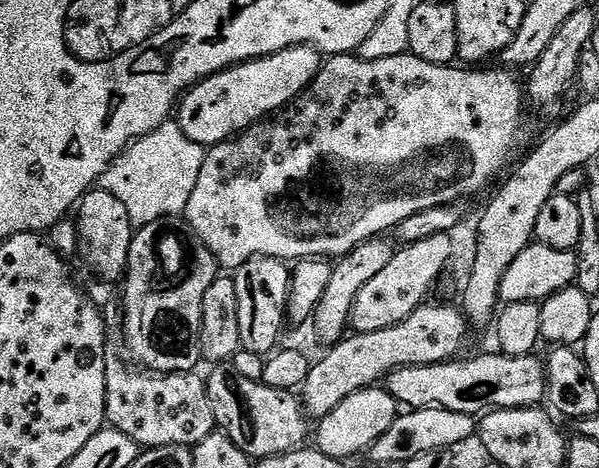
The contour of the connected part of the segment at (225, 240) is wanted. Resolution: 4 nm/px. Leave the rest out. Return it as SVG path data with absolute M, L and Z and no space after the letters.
M354 54L329 57L309 88L305 88L292 103L286 105L280 114L258 121L237 138L215 144L207 151L200 178L196 182L196 190L192 190L192 198L188 198L188 206L184 213L186 223L202 239L204 246L212 250L219 265L223 269L233 270L257 256L274 256L277 260L287 262L311 258L341 258L347 256L356 245L381 237L389 228L390 231L397 229L398 224L404 222L404 218L412 218L412 214L420 214L420 210L432 210L432 206L458 204L465 196L474 196L477 192L484 191L490 183L493 185L507 171L506 163L509 162L510 155L522 136L524 88L523 85L522 88L518 85L518 80L514 77L517 75L513 71L482 71L486 70L424 62L424 58L416 58L409 54L379 60L364 60Z

